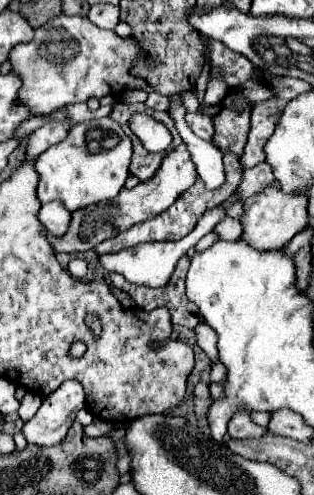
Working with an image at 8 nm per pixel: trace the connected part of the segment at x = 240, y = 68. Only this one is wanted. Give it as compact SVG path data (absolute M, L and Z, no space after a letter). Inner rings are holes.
M211 39L209 57L211 57L211 65L213 65L215 71L217 69L225 71L223 79L225 79L225 83L229 87L237 87L237 85L249 81L253 77L253 73L255 73L255 67L247 57L227 49L221 41Z

